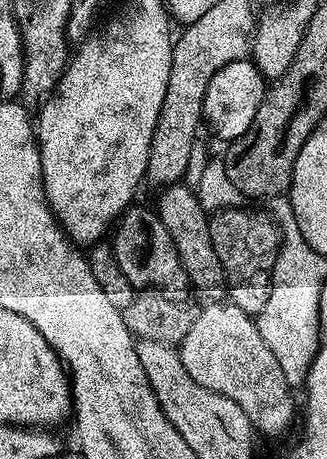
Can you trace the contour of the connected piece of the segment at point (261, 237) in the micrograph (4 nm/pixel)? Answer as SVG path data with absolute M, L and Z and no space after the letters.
M223 209L210 218L209 234L213 248L224 268L227 280L226 296L241 311L257 315L265 307L271 290L271 272L279 254L281 234L274 216L270 212L262 213L259 209Z

